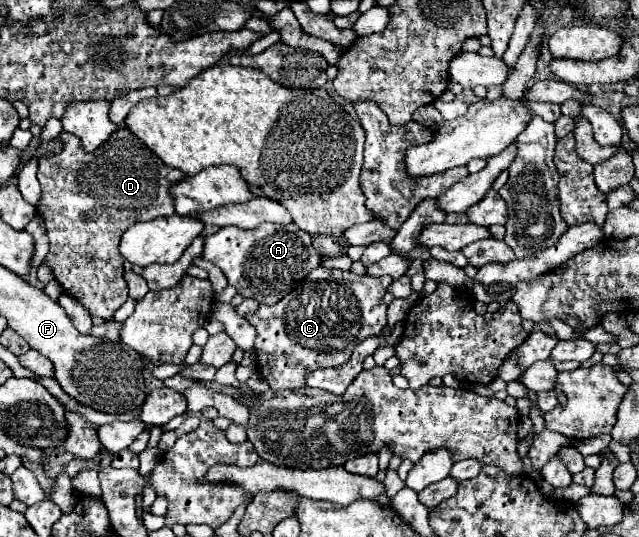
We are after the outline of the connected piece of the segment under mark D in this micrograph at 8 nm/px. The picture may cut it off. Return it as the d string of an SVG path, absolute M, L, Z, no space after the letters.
M126 127L116 129L108 141L90 153L84 151L76 135L62 131L60 137L64 151L52 159L40 159L38 167L42 197L36 203L36 211L44 219L50 239L46 265L52 267L54 279L70 297L78 299L90 315L108 321L128 299L122 267L124 257L118 251L122 233L138 221L170 217L174 213L170 185L186 175L164 165L162 159Z

